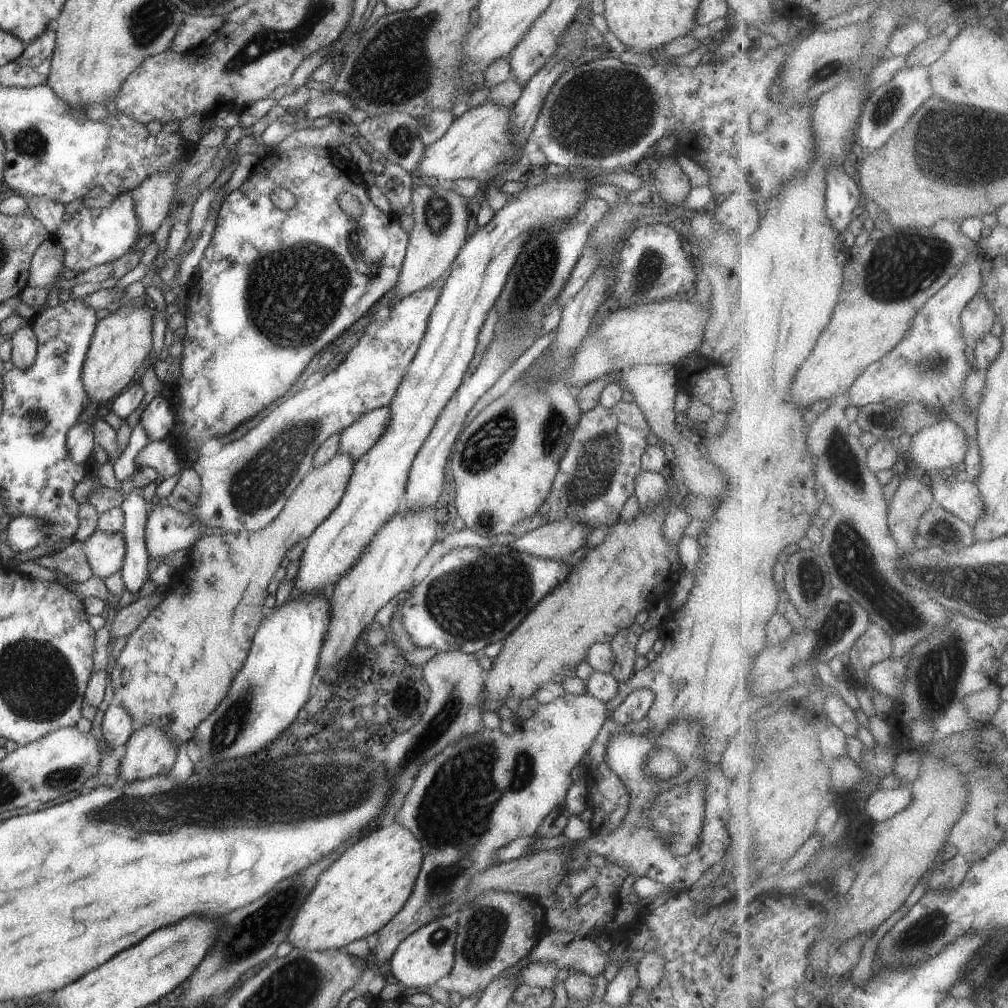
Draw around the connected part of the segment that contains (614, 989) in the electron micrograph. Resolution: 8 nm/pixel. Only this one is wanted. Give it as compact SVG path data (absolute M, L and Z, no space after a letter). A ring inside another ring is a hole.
M626 960L619 968L618 974L607 986L607 991L602 996L607 1005L620 1006L629 1002L630 995L639 986L637 964Z

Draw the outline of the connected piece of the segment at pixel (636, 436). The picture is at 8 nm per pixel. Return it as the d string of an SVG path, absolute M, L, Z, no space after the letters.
M620 401L612 408L598 405L581 414L566 454L559 462L558 474L554 477L550 494L537 513L548 516L549 521L578 519L579 523L588 523L594 530L599 526L612 526L620 517L620 511L626 500L634 495L636 479L641 468L641 456L647 447L647 437L652 434L646 417L635 401Z

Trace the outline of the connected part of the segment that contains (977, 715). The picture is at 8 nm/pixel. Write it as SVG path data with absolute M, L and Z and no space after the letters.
M996 683L984 691L978 691L965 700L966 708L970 716L977 720L979 726L992 722L993 718L1000 712L1002 704L1003 686Z

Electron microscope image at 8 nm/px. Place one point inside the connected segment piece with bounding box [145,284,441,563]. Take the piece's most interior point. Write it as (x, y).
(244, 487)

